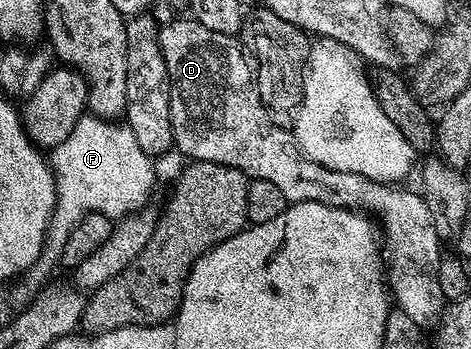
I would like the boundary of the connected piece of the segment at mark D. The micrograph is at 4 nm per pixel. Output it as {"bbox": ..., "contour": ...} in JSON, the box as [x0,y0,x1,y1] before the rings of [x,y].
{"bbox":[159,18,445,326],"contour":[[[175,18],[172,24],[164,23],[160,27],[159,45],[171,87],[169,118],[173,126],[174,151],[188,156],[186,159],[191,162],[217,162],[221,166],[233,166],[241,170],[251,180],[273,182],[273,186],[277,186],[277,190],[285,194],[288,202],[321,202],[330,208],[350,208],[370,214],[381,229],[381,251],[385,257],[385,275],[394,307],[405,310],[405,314],[413,318],[413,322],[424,326],[434,325],[443,315],[445,307],[441,282],[437,279],[441,241],[434,230],[433,217],[420,193],[415,190],[406,192],[403,186],[382,184],[361,174],[334,172],[307,159],[299,151],[294,135],[284,125],[273,123],[264,110],[259,90],[255,87],[252,61],[235,36],[217,34],[194,18]]]}

